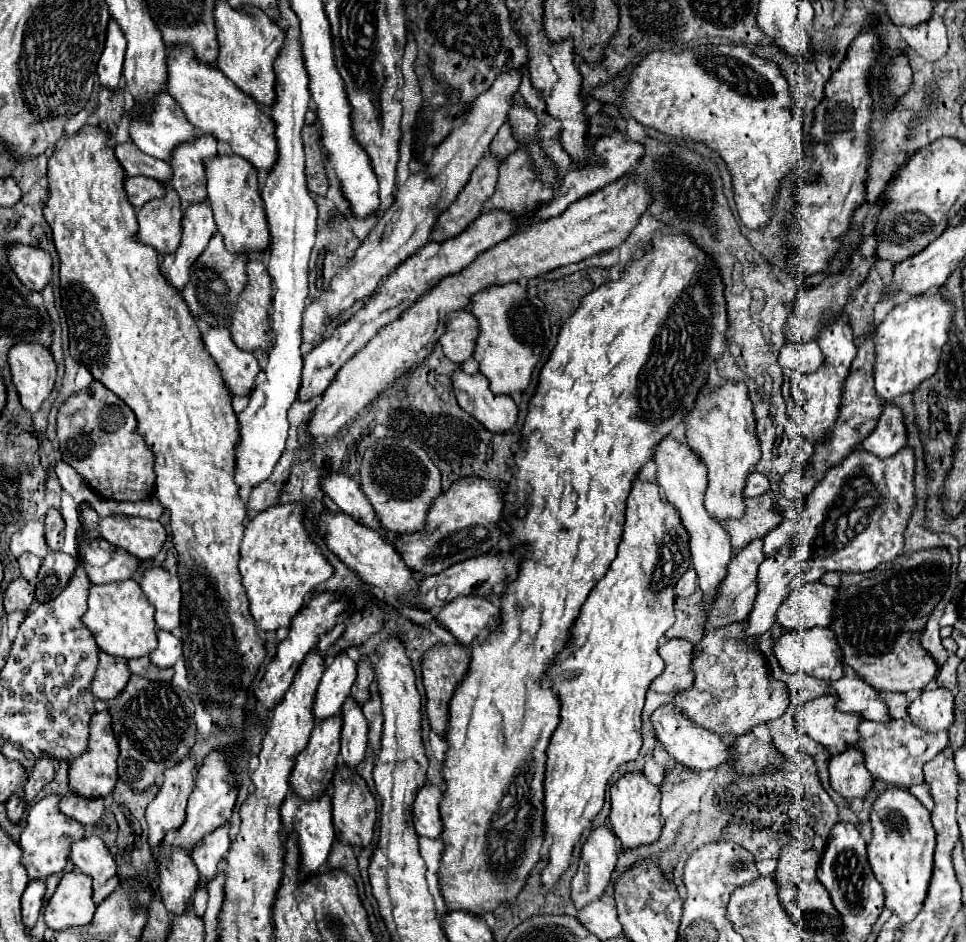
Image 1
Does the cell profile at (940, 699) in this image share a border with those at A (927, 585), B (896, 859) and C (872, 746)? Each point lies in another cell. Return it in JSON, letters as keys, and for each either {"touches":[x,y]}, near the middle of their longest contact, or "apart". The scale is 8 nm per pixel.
{"A":{"touches":[923,690]},"B":"apart","C":{"touches":[925,730]}}

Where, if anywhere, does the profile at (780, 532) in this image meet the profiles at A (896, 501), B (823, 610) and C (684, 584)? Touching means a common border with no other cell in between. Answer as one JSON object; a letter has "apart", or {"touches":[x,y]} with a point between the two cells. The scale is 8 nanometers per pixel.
{"A":{"touches":[790,536]},"B":"apart","C":"apart"}

